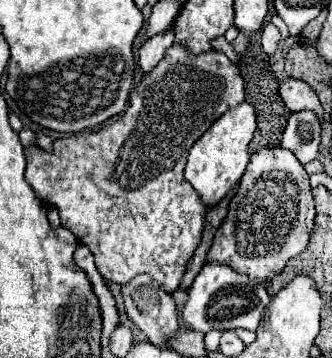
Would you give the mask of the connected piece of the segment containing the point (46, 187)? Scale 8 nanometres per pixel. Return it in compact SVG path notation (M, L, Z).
M175 43L165 51L157 69L133 87L129 107L119 119L99 131L55 139L51 151L43 151L35 143L25 147L25 179L45 205L59 211L61 225L71 229L79 243L89 247L99 273L107 281L125 285L145 273L151 275L165 293L173 293L181 285L187 261L201 243L207 213L199 193L183 177L187 153L211 123L229 107L239 105L243 97L243 77L223 51L211 49L201 55L191 55L185 45Z

